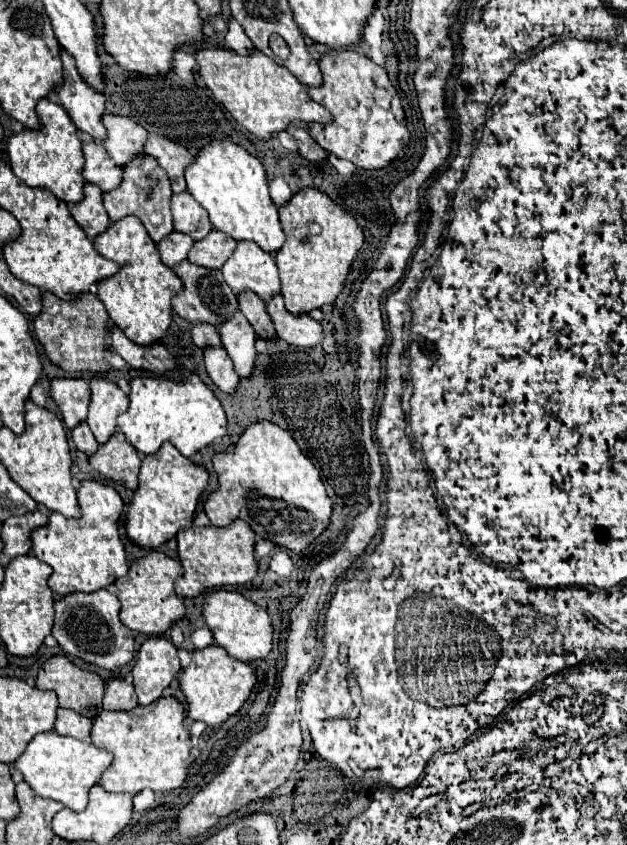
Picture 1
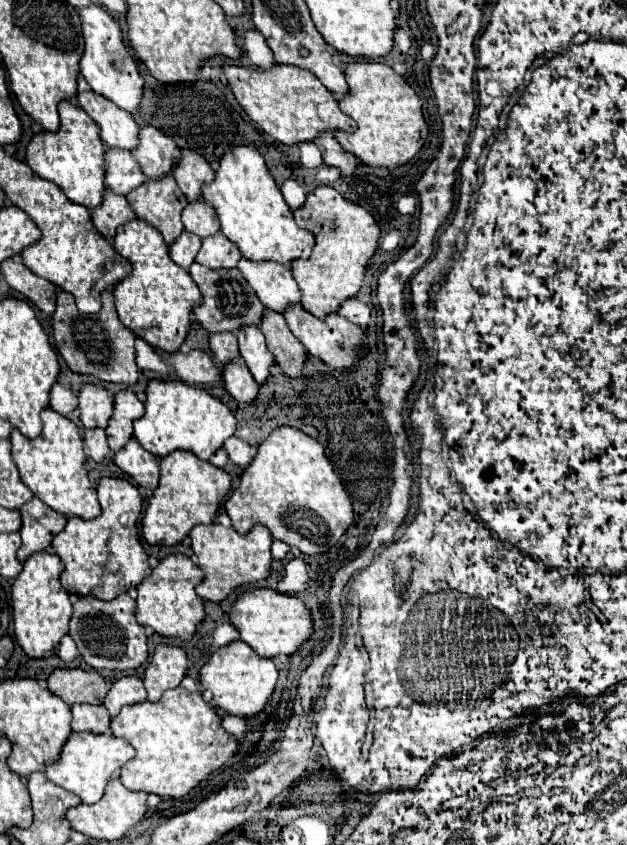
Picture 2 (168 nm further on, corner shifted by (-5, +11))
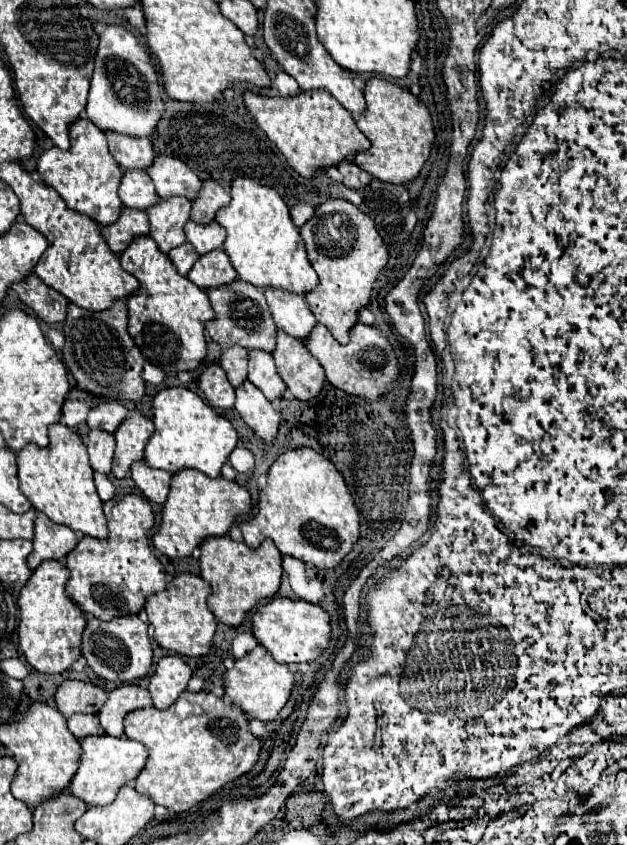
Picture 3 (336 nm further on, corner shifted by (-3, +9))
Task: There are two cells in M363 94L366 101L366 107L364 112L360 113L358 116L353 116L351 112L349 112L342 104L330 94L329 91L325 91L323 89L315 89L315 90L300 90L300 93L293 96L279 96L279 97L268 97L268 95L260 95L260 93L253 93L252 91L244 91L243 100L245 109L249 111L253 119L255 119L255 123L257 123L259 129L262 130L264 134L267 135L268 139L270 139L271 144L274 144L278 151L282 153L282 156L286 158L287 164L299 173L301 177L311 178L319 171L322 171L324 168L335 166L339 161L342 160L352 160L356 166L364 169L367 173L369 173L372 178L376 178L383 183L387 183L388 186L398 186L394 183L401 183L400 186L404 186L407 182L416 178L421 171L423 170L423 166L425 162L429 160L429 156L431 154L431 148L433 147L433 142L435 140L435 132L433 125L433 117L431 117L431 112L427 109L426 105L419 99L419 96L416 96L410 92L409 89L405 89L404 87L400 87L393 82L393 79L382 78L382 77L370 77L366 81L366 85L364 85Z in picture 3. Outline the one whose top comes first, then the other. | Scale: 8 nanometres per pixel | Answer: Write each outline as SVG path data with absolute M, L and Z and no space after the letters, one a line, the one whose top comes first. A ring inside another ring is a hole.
M370 77L364 85L366 101L364 112L355 116L356 127L369 139L371 145L366 151L358 151L352 161L364 169L372 178L388 186L404 186L416 178L425 162L429 160L435 140L433 117L426 105L410 92L400 87L393 79Z
M248 90L244 91L243 100L243 106L259 129L301 177L311 178L324 168L335 166L342 160L352 160L356 152L370 148L369 139L356 127L355 116L329 91L300 90L297 95L289 97L268 97Z

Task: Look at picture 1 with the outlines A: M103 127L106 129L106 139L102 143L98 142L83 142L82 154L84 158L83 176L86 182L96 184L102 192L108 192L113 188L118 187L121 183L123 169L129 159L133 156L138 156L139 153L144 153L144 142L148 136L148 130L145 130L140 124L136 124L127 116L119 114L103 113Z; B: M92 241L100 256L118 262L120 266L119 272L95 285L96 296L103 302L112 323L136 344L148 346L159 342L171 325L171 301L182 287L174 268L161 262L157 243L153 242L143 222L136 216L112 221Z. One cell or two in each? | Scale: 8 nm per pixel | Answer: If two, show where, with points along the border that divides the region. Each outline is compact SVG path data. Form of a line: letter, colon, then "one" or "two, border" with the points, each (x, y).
A: two, border (102, 143), (101, 145), (106, 153), (121, 167)
B: one

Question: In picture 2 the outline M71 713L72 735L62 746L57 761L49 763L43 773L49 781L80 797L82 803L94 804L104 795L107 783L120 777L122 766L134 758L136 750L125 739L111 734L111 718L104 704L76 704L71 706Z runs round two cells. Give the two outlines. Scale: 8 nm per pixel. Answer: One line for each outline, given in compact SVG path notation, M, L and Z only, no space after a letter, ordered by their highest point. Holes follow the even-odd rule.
M76 704L71 706L71 713L73 732L111 734L111 718L104 704Z
M72 732L68 741L62 746L57 761L49 763L44 774L49 781L76 794L85 804L100 801L112 778L119 778L122 766L134 758L136 750L125 739L114 734L99 734L92 732Z

